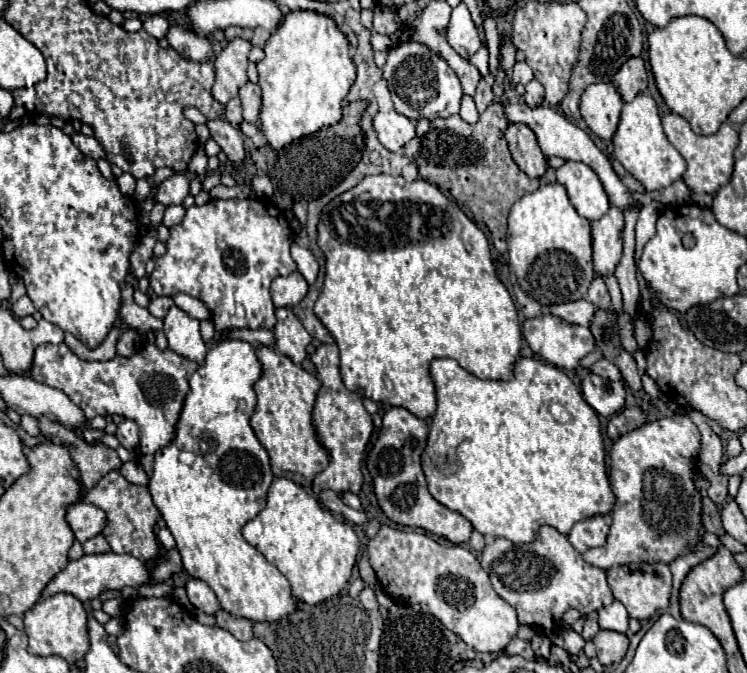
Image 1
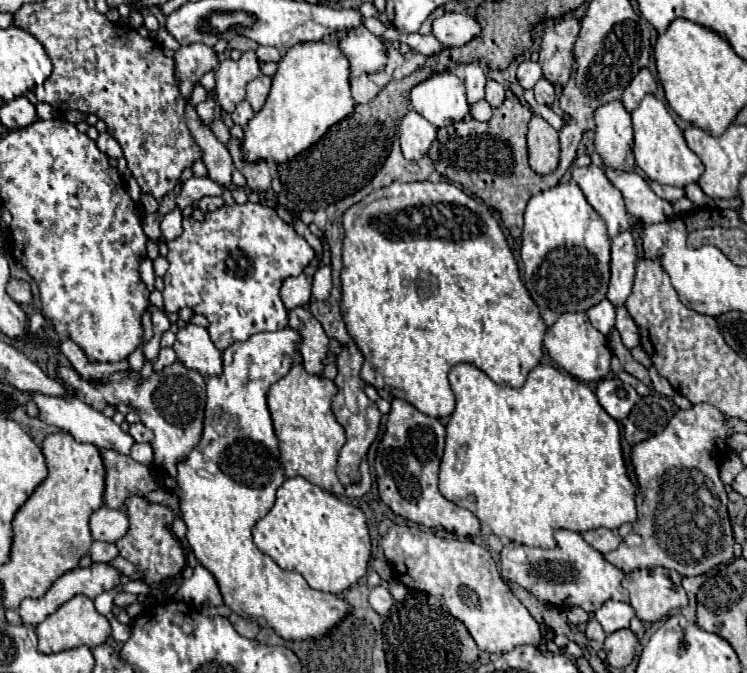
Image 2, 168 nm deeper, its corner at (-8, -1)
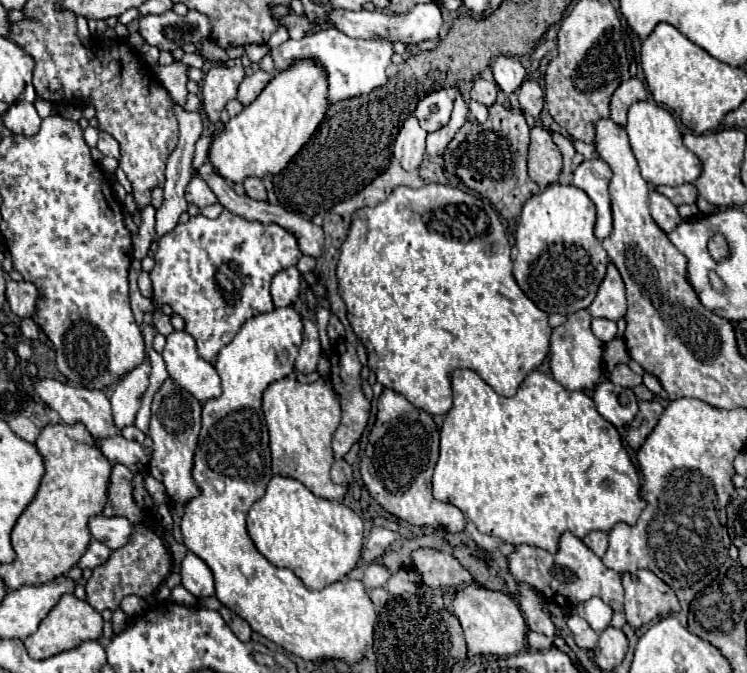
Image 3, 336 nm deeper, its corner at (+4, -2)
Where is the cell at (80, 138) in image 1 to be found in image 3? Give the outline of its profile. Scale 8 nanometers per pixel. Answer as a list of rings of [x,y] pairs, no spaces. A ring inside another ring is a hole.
[[[100,132],[100,134],[98,134],[98,144],[96,144],[96,148],[98,148],[104,156],[114,156],[114,158],[120,156],[120,152],[118,152],[118,142],[116,142],[110,134],[106,134],[106,132]]]

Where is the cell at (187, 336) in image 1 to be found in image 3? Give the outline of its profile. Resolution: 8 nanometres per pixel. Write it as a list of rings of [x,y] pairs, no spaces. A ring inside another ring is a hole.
[[[174,330],[168,334],[162,358],[172,380],[196,396],[200,402],[220,394],[222,388],[218,372],[198,354],[196,342],[188,332]]]

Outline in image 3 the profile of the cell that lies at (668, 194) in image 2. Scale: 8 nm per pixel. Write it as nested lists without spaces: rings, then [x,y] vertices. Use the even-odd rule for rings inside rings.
[[[682,184],[682,186],[658,186],[656,192],[664,194],[672,204],[680,206],[680,204],[694,204],[698,194],[696,194],[696,188],[692,184]]]

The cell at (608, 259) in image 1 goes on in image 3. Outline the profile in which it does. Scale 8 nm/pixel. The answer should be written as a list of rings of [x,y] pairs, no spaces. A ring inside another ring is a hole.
[[[608,262],[606,276],[598,288],[598,294],[594,302],[590,304],[588,312],[594,318],[608,318],[608,320],[620,320],[626,310],[626,296],[624,296],[624,282],[620,278],[620,272],[612,262]]]

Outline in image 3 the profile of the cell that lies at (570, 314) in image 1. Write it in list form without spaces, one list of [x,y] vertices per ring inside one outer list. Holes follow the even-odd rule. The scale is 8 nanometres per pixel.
[[[594,318],[592,320],[592,332],[602,342],[610,342],[616,336],[616,324],[612,320],[608,320],[608,318]]]

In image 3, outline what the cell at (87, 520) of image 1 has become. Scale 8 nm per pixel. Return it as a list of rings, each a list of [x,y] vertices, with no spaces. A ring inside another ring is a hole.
[[[102,514],[92,516],[88,522],[88,528],[90,528],[92,538],[106,544],[110,550],[124,546],[124,542],[128,542],[130,532],[132,532],[132,524],[126,518],[122,516],[106,518]]]

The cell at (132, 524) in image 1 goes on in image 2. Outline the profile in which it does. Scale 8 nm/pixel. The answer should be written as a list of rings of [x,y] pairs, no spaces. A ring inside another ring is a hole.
[[[132,495],[126,499],[126,513],[130,519],[130,529],[120,541],[116,541],[120,555],[128,559],[132,565],[136,565],[136,569],[142,573],[140,579],[150,587],[160,585],[164,579],[176,577],[184,569],[186,559],[180,541],[170,531],[170,523],[176,517],[174,511],[164,505],[148,503],[144,497]]]

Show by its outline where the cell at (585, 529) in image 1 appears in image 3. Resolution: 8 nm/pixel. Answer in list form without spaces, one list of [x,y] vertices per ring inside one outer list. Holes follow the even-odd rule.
[[[588,532],[582,542],[596,554],[596,556],[604,556],[606,548],[608,548],[608,534],[606,532]]]

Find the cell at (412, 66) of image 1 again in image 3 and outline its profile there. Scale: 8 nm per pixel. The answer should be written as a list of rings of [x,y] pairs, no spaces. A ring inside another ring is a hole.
[[[446,88],[430,92],[418,102],[414,116],[426,132],[436,132],[444,124],[448,124],[452,114],[452,102],[452,94]]]

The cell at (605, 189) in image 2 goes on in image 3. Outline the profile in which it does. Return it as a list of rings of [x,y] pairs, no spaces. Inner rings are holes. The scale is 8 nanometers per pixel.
[[[584,160],[580,166],[576,166],[572,174],[572,184],[588,194],[588,198],[596,206],[596,228],[594,236],[598,240],[604,240],[612,232],[612,210],[610,210],[610,196],[608,196],[608,178],[610,170],[606,162]]]

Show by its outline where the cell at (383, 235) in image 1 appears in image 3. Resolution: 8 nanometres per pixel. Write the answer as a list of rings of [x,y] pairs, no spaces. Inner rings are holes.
[[[426,184],[420,190],[412,190],[406,186],[398,186],[390,192],[390,196],[384,202],[356,210],[354,218],[350,222],[350,228],[348,228],[348,236],[346,236],[344,244],[340,246],[336,278],[338,278],[340,296],[346,304],[346,316],[350,320],[354,334],[366,348],[368,368],[376,374],[376,380],[384,388],[390,388],[390,390],[402,394],[416,408],[420,408],[432,416],[442,416],[452,408],[452,392],[450,392],[450,372],[452,370],[470,368],[476,374],[480,374],[480,378],[486,384],[490,384],[498,394],[512,396],[512,394],[516,394],[516,390],[518,390],[520,382],[526,378],[526,374],[532,372],[534,368],[538,368],[548,354],[550,332],[552,332],[552,328],[548,326],[548,316],[534,302],[530,302],[526,298],[526,294],[518,288],[518,284],[512,276],[510,244],[506,238],[506,230],[500,224],[498,212],[492,208],[492,204],[488,204],[460,188],[452,188],[452,186],[444,186],[444,184]]]

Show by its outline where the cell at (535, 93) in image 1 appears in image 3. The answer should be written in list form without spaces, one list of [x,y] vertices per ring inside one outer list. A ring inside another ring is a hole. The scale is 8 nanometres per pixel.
[[[526,80],[518,90],[518,100],[520,100],[520,108],[526,114],[536,118],[540,114],[540,110],[542,110],[542,104],[544,104],[544,92],[536,82]]]

